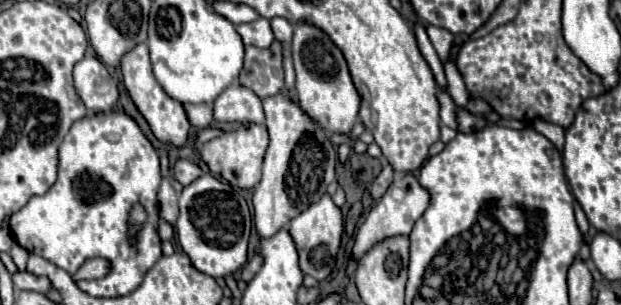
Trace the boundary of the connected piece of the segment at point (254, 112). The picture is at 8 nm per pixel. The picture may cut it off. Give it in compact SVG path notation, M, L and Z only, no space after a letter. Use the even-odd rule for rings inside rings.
M239 82L231 84L213 104L215 110L215 120L219 122L257 122L263 124L265 114L261 108L261 98L241 86Z

